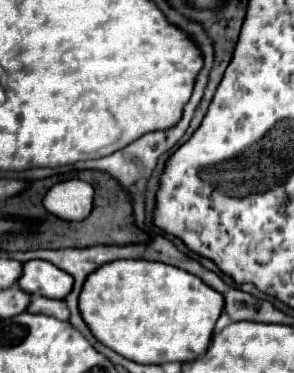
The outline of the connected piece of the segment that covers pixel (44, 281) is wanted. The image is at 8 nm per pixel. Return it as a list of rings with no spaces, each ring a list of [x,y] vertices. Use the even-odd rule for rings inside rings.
[[[33,259],[23,263],[19,287],[31,295],[45,295],[49,299],[65,299],[73,289],[73,277],[57,269],[49,261]]]

